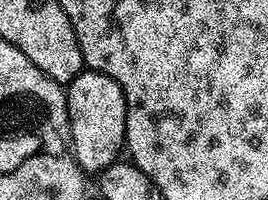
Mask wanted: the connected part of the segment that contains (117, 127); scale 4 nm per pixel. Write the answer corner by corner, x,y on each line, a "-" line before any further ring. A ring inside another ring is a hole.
85,69
72,83
66,84
65,90
67,92
69,125
71,126
71,147
75,150
77,161
84,172
101,172
110,163
114,163
120,158
121,152
125,147
127,137
127,102
125,101
123,87
117,85
117,81
105,77
99,71

